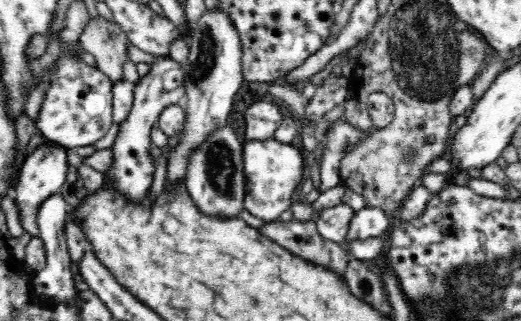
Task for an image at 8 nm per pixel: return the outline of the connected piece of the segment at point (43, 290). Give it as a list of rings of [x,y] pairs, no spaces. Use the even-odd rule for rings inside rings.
[[[55,192],[53,196],[45,198],[45,202],[41,202],[37,208],[37,225],[40,231],[38,236],[44,242],[46,265],[43,270],[38,270],[33,276],[31,291],[37,296],[48,297],[59,303],[73,304],[79,298],[80,291],[75,287],[75,280],[78,279],[78,276],[71,270],[72,260],[64,233],[65,222],[69,217],[69,206],[66,200],[58,192]]]

